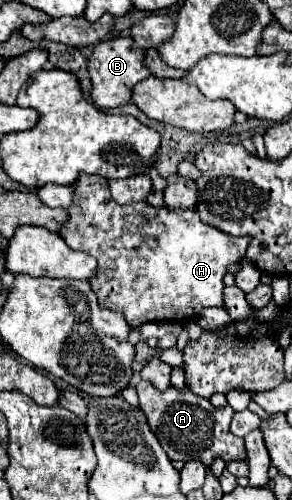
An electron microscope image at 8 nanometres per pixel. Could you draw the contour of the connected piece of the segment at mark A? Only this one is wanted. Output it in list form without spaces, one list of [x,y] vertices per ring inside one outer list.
[[[144,379],[136,385],[136,391],[140,397],[140,409],[144,411],[150,429],[172,461],[200,459],[204,465],[210,465],[216,457],[222,457],[224,461],[246,459],[244,439],[230,433],[230,421],[234,415],[232,407],[214,407],[208,399],[194,395],[186,387],[170,387],[170,391],[158,391]]]

